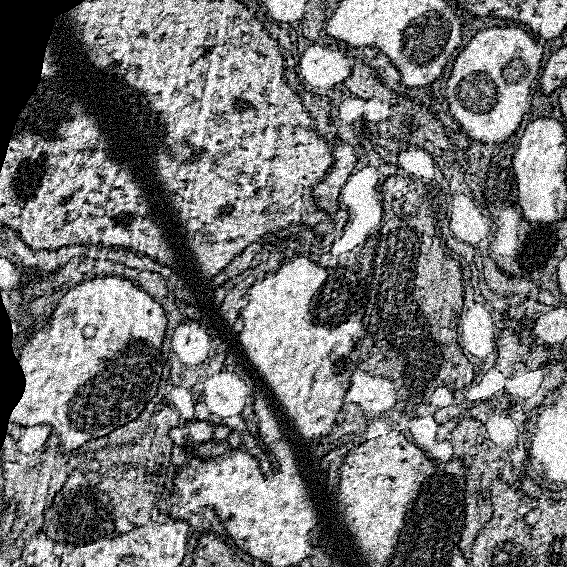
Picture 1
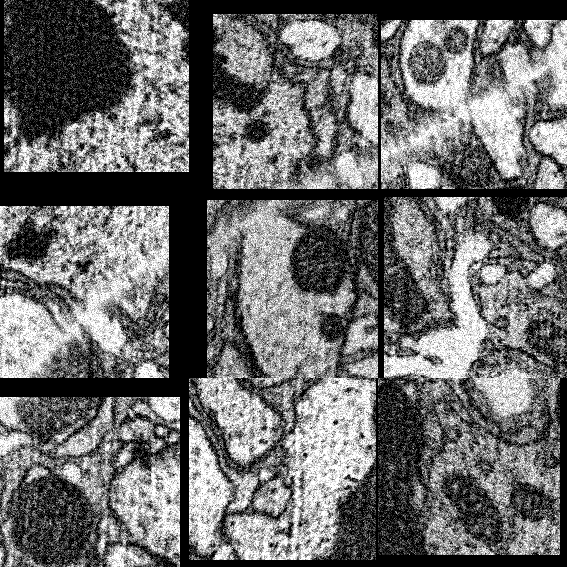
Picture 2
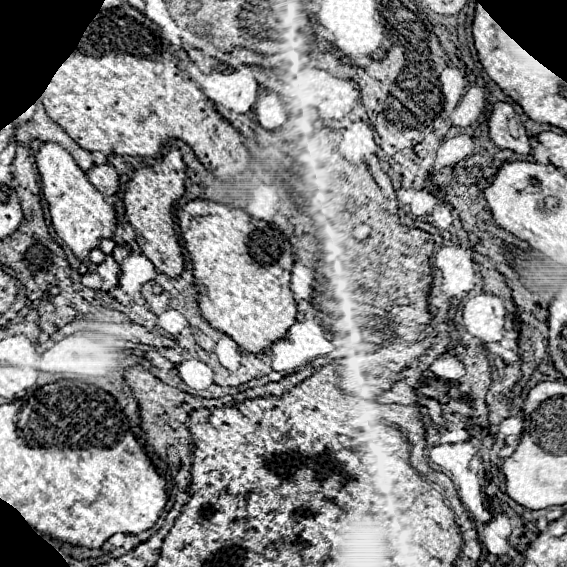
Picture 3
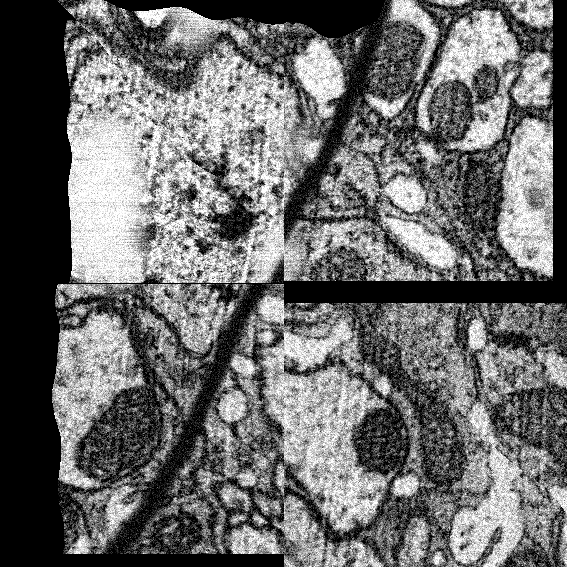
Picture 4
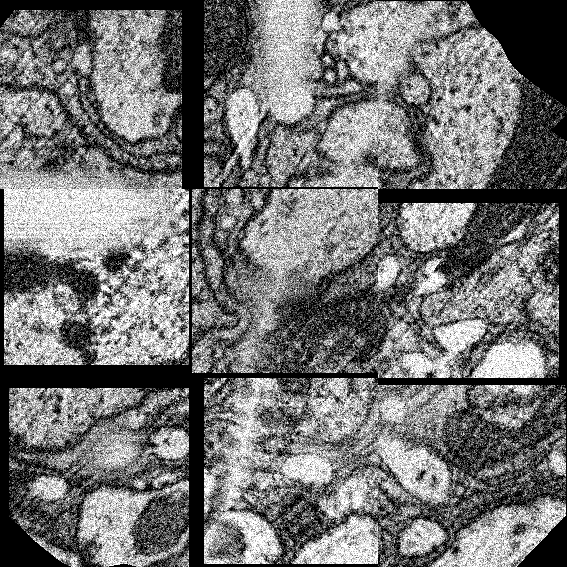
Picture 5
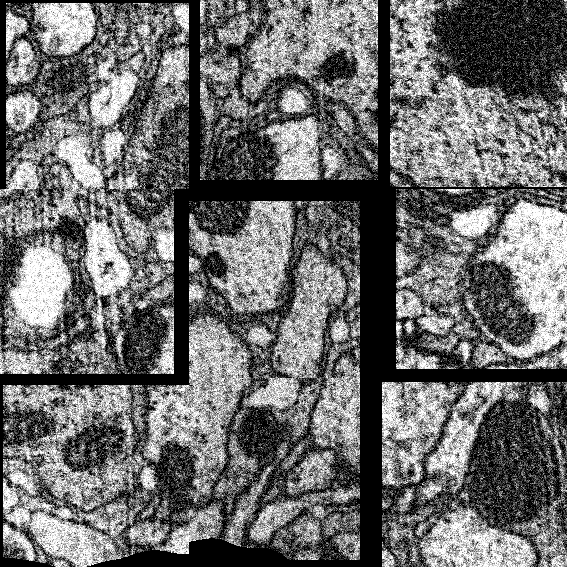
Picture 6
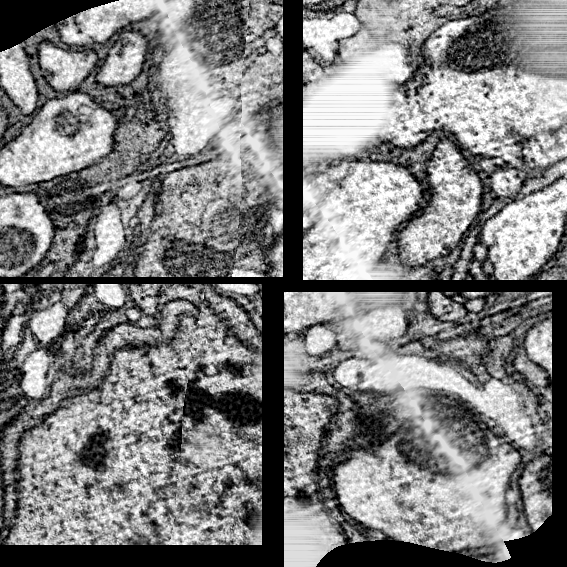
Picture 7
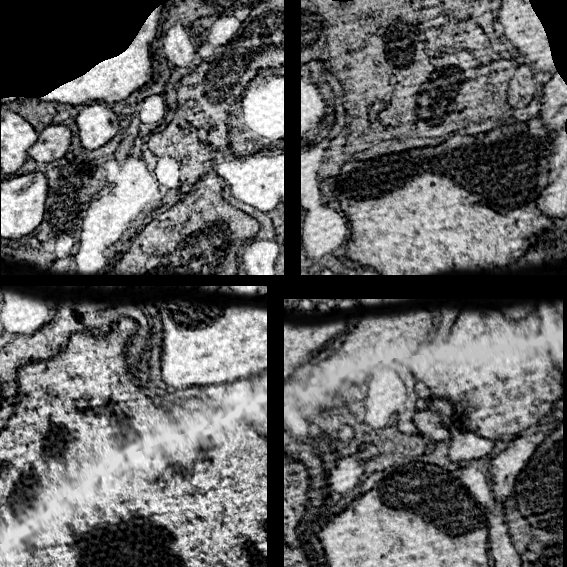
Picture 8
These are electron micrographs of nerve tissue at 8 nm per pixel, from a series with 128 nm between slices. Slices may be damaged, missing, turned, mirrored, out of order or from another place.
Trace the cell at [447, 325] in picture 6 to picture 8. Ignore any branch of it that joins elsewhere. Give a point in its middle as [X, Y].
[431, 424]

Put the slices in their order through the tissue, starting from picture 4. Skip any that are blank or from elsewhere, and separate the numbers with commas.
4, 3, 7, 5, 1, 2, 8, 6

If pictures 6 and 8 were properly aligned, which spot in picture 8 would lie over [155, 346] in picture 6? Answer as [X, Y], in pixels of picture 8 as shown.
[367, 192]

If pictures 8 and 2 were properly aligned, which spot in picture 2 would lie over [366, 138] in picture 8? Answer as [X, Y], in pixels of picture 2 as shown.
[441, 414]

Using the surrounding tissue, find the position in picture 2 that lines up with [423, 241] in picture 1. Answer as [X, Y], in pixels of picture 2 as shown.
[390, 212]

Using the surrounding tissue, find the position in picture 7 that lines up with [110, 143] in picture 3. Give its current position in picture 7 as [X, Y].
[512, 148]

